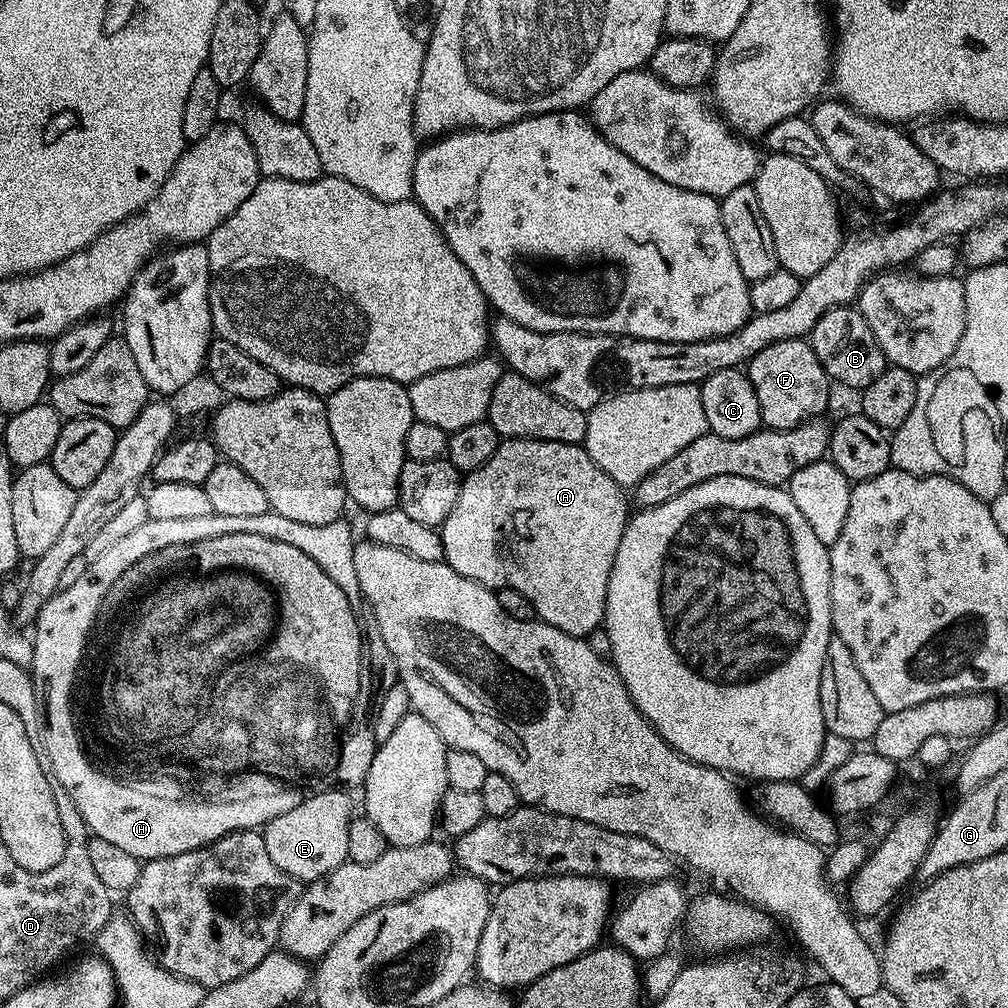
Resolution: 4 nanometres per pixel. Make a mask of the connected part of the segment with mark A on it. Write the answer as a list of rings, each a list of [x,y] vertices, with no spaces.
[[[505,439],[494,450],[494,458],[486,462],[486,466],[478,466],[478,470],[467,473],[460,481],[458,490],[458,502],[454,502],[454,510],[446,518],[446,522],[440,525],[438,531],[444,547],[443,563],[449,564],[458,574],[470,578],[479,584],[485,584],[487,588],[499,590],[513,588],[518,594],[526,594],[530,598],[530,606],[534,606],[536,616],[544,623],[554,626],[571,636],[587,638],[595,628],[604,623],[604,607],[606,606],[606,594],[610,582],[610,570],[614,566],[614,558],[618,554],[618,546],[622,542],[624,527],[628,525],[630,511],[628,512],[628,500],[625,489],[621,488],[606,470],[602,470],[590,458],[590,454],[579,444],[563,444],[562,442],[550,442],[549,440],[509,440]]]

